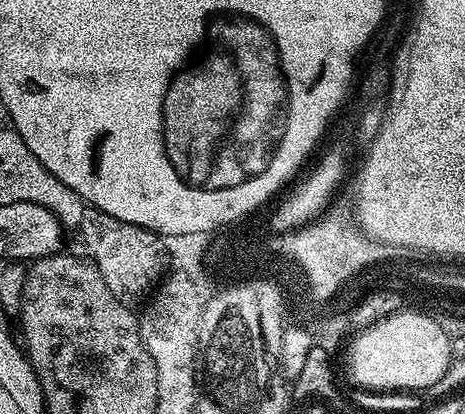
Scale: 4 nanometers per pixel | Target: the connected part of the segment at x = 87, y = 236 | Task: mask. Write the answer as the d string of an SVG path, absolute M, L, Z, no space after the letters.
M87 206L78 227L81 243L92 248L92 259L100 260L101 271L106 277L106 286L112 288L124 300L147 297L163 279L169 269L170 252L162 247L159 239L153 238L143 226L126 225L122 218L108 216L104 210L94 210Z

